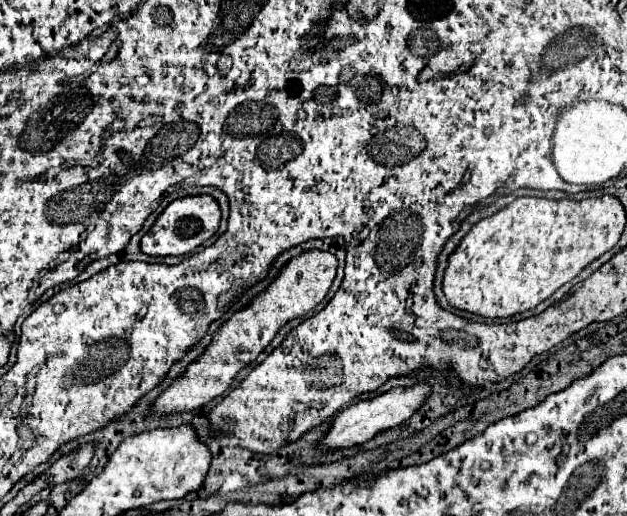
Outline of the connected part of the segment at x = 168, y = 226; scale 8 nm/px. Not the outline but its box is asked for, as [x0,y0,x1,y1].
[141,195,221,257]

